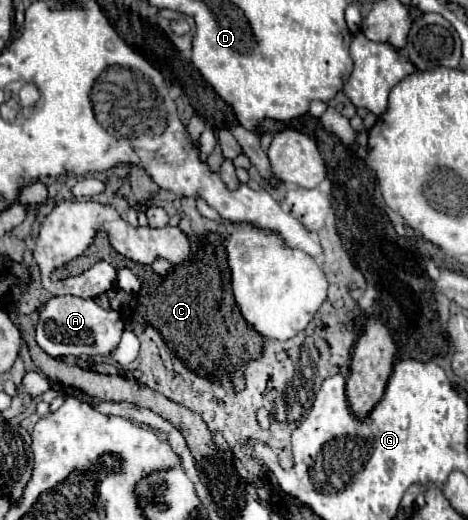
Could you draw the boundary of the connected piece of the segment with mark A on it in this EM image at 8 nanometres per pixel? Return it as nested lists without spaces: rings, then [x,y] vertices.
[[[53,296],[39,310],[37,344],[49,356],[109,356],[123,334],[123,322],[115,310],[105,310],[93,300],[75,296]]]

